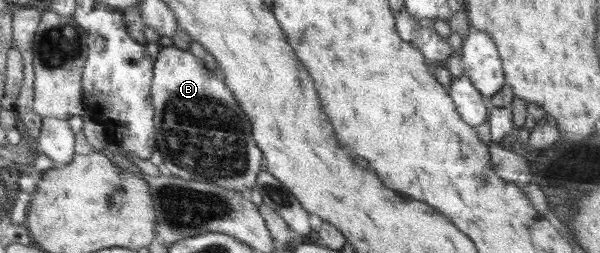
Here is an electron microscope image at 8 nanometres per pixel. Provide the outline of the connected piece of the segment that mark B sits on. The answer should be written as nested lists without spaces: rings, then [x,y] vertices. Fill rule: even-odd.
[[[176,45],[161,47],[154,62],[154,80],[152,80],[152,106],[154,106],[154,126],[156,146],[162,155],[162,168],[166,173],[184,180],[194,180],[198,184],[206,181],[220,188],[239,190],[254,188],[257,184],[262,162],[262,152],[252,140],[253,128],[247,114],[240,108],[239,101],[230,87],[224,84],[220,74],[212,74],[203,60],[196,58],[190,50]]]

